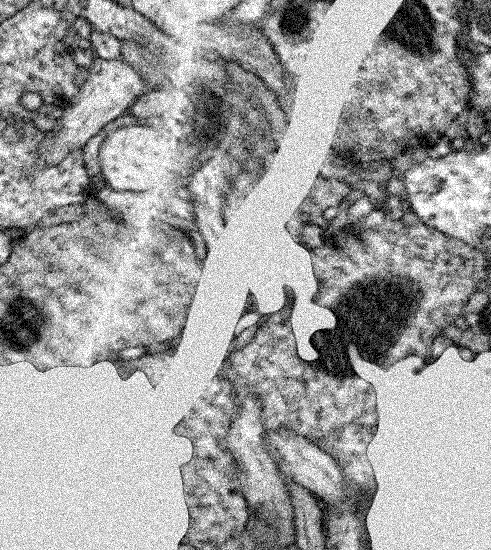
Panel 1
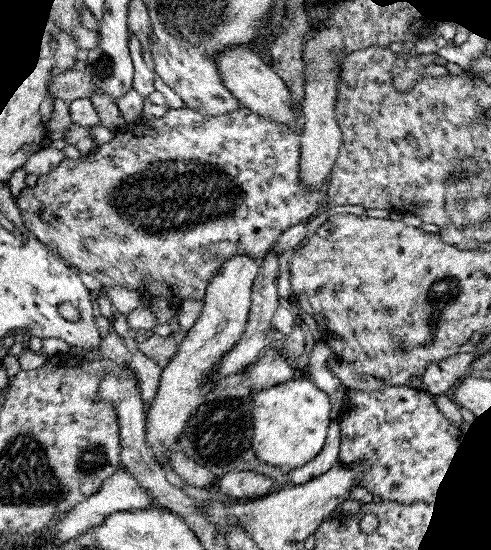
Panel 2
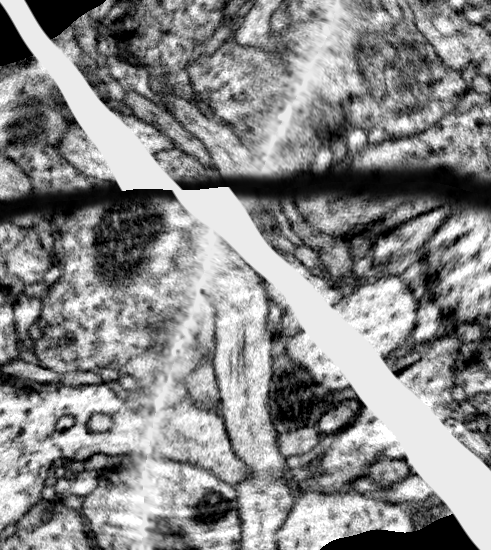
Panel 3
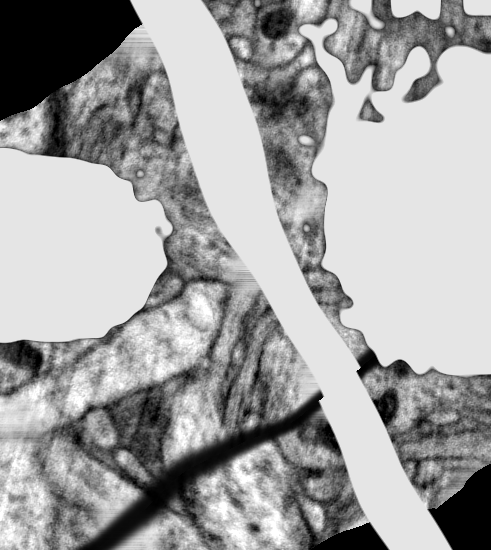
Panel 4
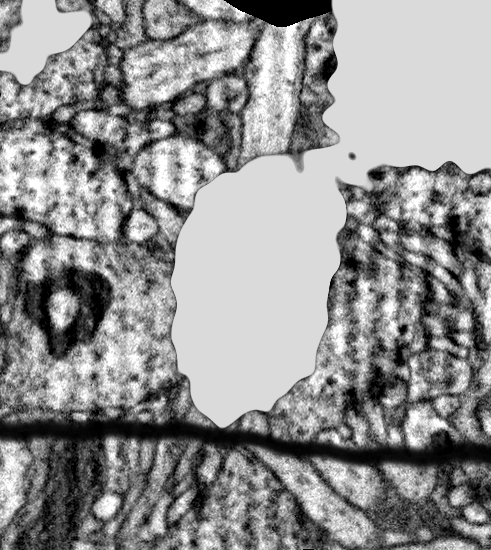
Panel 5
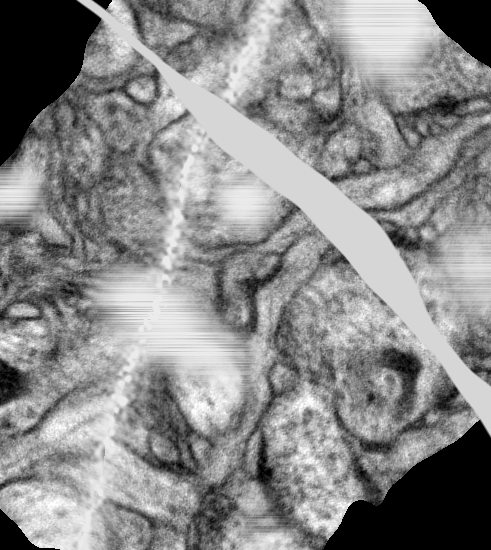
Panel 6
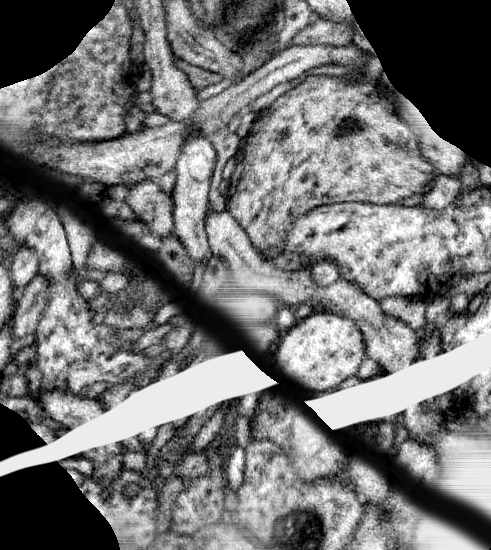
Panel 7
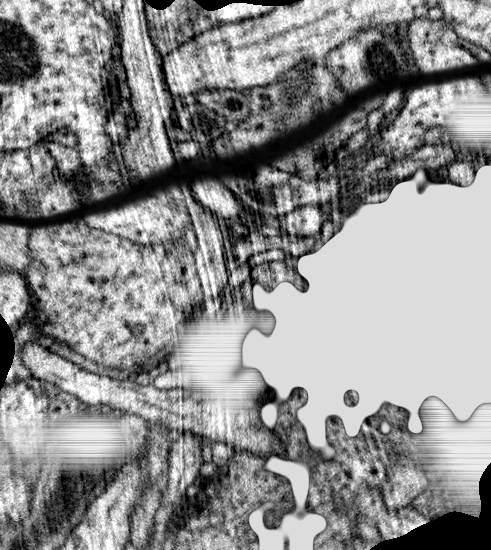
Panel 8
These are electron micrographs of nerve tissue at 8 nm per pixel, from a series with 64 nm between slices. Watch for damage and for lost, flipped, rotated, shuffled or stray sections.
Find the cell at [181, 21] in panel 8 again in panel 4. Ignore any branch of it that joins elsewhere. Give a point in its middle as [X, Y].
[78, 528]

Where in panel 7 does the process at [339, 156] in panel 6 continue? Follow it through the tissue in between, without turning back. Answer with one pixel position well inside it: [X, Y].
[155, 208]

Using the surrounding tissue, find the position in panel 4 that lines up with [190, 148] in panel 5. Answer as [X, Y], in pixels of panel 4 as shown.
[168, 441]

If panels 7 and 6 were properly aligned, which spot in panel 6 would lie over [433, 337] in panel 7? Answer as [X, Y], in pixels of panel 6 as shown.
[235, 497]

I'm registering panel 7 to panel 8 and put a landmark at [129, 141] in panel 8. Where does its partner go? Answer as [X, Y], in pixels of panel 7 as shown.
[411, 342]

